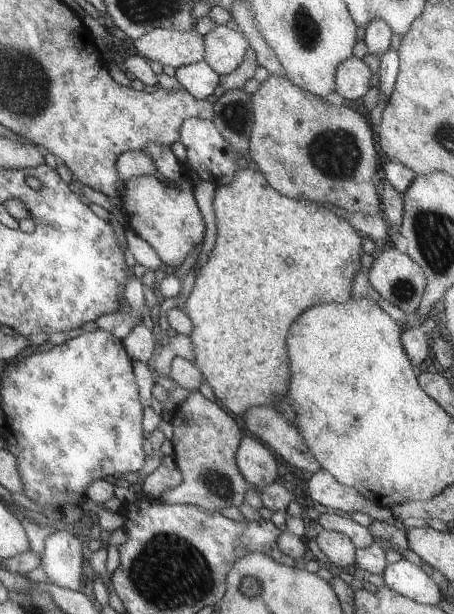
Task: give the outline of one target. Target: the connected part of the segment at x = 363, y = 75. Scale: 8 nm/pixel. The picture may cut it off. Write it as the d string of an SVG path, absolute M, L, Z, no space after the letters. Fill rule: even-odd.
M348 58L337 67L335 86L344 99L358 100L371 88L370 68L358 58Z

